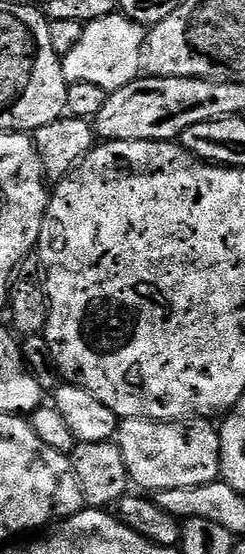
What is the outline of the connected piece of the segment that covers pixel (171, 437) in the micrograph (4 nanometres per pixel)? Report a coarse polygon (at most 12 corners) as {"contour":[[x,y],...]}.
{"contour":[[126,418],[116,447],[133,487],[220,478],[220,432],[203,418]]}

